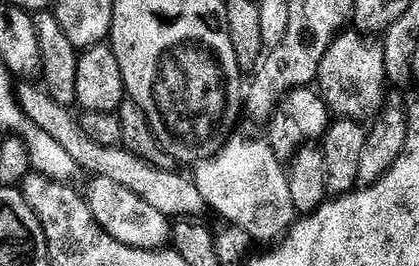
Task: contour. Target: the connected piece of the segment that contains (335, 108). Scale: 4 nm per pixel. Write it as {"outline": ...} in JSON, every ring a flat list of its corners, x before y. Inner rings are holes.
{"outline":[[344,31,325,50,325,58,321,58,317,88,332,117,367,122,384,111,383,99,387,96,389,81,383,44,367,39,371,38,364,38,358,31]]}

